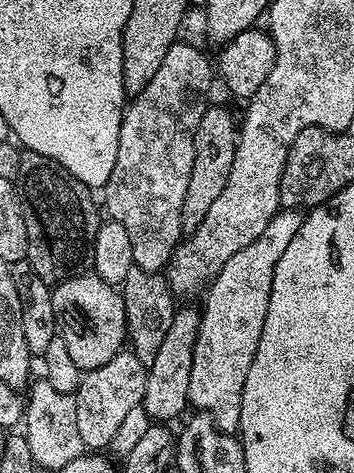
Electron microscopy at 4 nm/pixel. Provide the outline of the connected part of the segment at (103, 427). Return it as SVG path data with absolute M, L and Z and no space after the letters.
M122 351L110 359L110 363L102 363L102 367L87 370L81 376L80 385L74 394L78 407L78 432L84 433L82 443L85 450L104 451L109 448L111 440L117 434L118 427L125 416L144 400L148 365L138 359L131 351Z

